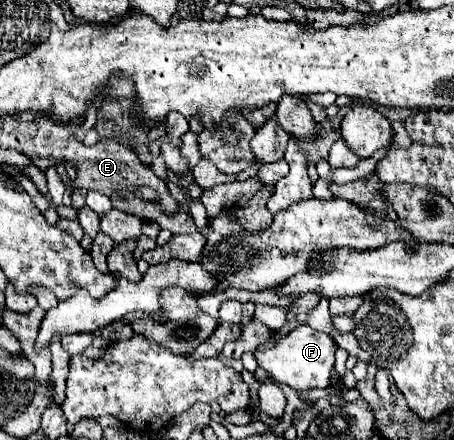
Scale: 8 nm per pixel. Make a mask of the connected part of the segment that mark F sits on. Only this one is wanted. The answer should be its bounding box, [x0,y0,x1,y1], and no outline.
[255,326,335,390]

